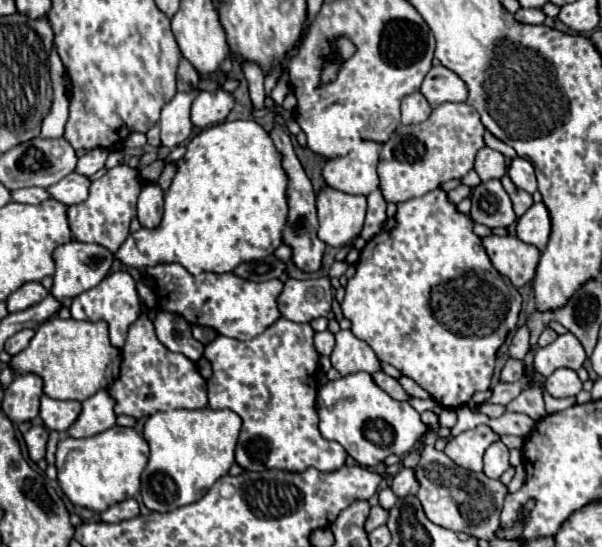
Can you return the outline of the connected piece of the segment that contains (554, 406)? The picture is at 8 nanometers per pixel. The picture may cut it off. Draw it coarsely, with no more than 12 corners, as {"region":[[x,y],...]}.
{"region":[[546,391],[543,397],[547,414],[576,404],[575,397],[554,399]]}

